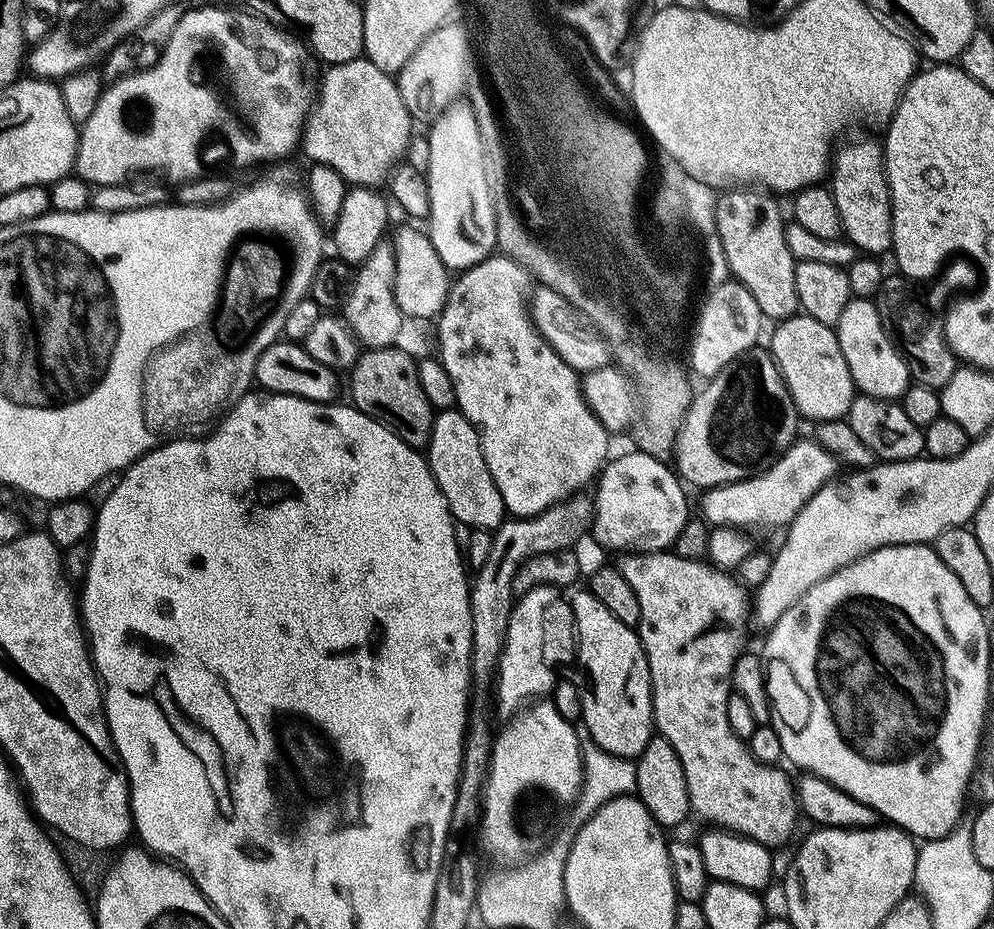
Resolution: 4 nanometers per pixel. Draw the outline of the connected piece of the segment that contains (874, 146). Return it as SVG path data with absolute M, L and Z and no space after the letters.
M862 136L835 151L830 168L830 191L838 206L840 225L847 240L864 254L880 256L892 246L893 224L891 207L884 201L888 195L888 181L884 170L881 143Z

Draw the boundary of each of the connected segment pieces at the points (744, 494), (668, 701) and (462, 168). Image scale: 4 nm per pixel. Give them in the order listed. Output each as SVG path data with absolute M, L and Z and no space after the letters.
M803 438L793 442L782 455L773 460L767 468L746 480L733 484L720 484L709 488L700 500L699 515L709 525L721 528L780 528L792 523L803 506L821 487L837 475L838 461L815 439Z
M672 550L629 551L619 558L618 569L637 594L641 607L638 635L650 666L653 727L670 742L682 762L691 813L708 822L707 825L716 825L776 850L791 838L800 819L795 785L780 771L782 769L754 759L747 743L738 739L726 719L726 702L734 695L734 662L738 662L746 646L744 640L752 603L749 593L744 584L725 569L713 568L704 560L682 558Z
M457 102L431 121L428 132L426 179L429 214L426 231L445 268L463 270L493 255L496 248L495 210L486 186L485 159L474 110L467 102Z

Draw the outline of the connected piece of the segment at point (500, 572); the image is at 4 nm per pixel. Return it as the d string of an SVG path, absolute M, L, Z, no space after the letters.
M588 494L569 496L563 504L556 504L537 516L518 516L505 519L492 532L490 554L475 571L476 581L470 584L470 622L472 623L472 688L480 696L493 691L496 672L504 653L504 639L510 626L514 597L514 576L530 558L547 552L562 552L573 547L576 528L587 529L593 519L593 497Z

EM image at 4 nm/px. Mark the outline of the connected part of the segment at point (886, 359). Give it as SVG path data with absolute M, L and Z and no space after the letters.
M872 298L849 300L846 310L842 310L842 318L838 318L834 327L838 346L842 346L842 358L846 358L846 366L850 366L857 393L896 402L908 391L910 377L906 362L898 358L898 350L894 350L894 342L890 342L885 317L880 317L876 302Z

